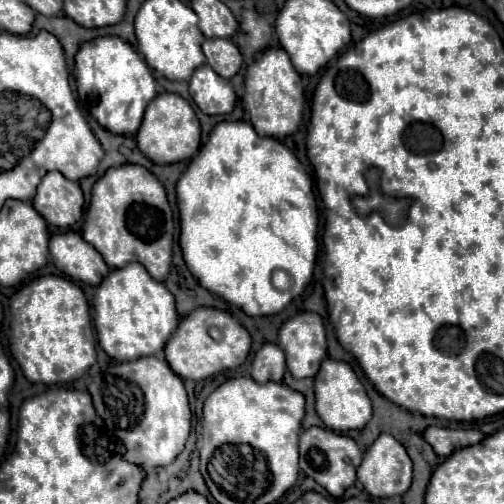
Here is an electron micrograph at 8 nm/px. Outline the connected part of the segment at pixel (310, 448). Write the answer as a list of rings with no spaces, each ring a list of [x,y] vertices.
[[[312,426],[300,434],[300,468],[332,496],[342,496],[344,490],[354,484],[358,462],[362,462],[362,450],[348,434],[338,434],[318,426]]]

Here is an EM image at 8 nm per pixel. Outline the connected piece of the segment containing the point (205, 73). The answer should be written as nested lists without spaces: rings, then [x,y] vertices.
[[[204,64],[190,78],[190,96],[204,114],[228,114],[234,108],[236,94],[232,84]]]

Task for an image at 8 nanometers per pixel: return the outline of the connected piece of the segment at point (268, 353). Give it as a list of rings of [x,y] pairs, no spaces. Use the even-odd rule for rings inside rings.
[[[264,344],[252,362],[252,378],[256,382],[282,382],[282,376],[286,372],[286,356],[282,354],[282,348],[278,344]]]

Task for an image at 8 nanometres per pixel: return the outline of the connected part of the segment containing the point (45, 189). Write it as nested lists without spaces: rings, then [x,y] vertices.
[[[48,172],[32,200],[34,208],[58,228],[68,228],[82,218],[84,194],[78,182],[68,180],[60,172]]]

